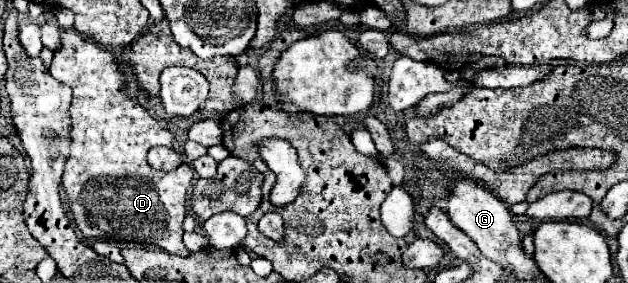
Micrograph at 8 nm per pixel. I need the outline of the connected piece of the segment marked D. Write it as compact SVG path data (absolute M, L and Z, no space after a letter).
M74 28L60 30L60 46L54 52L50 74L72 88L74 98L70 104L70 156L64 168L62 186L70 200L70 210L78 230L86 238L108 238L116 242L154 244L168 254L186 258L190 250L182 244L182 222L186 218L186 192L192 184L192 168L180 164L174 172L154 170L146 162L146 154L154 146L172 146L172 132L164 130L140 104L130 100L124 90L124 74L118 70L114 56L98 44L84 40Z

